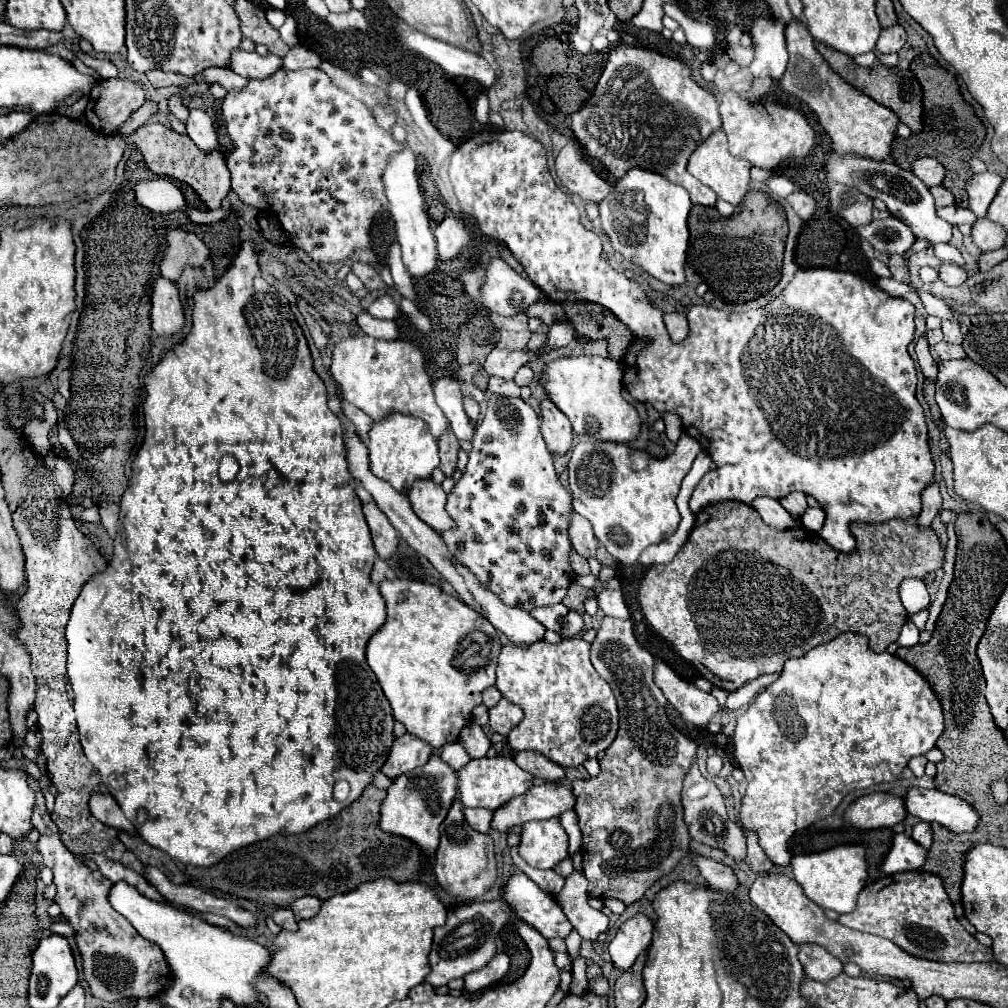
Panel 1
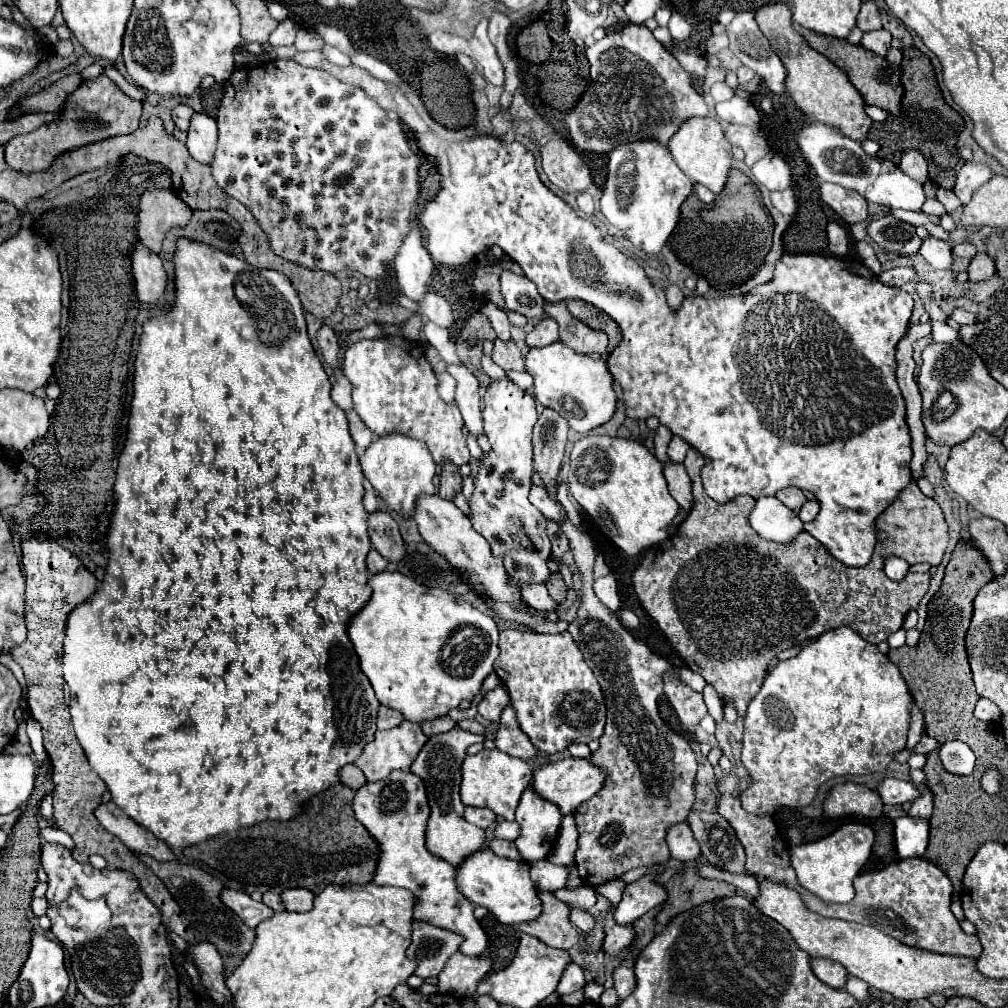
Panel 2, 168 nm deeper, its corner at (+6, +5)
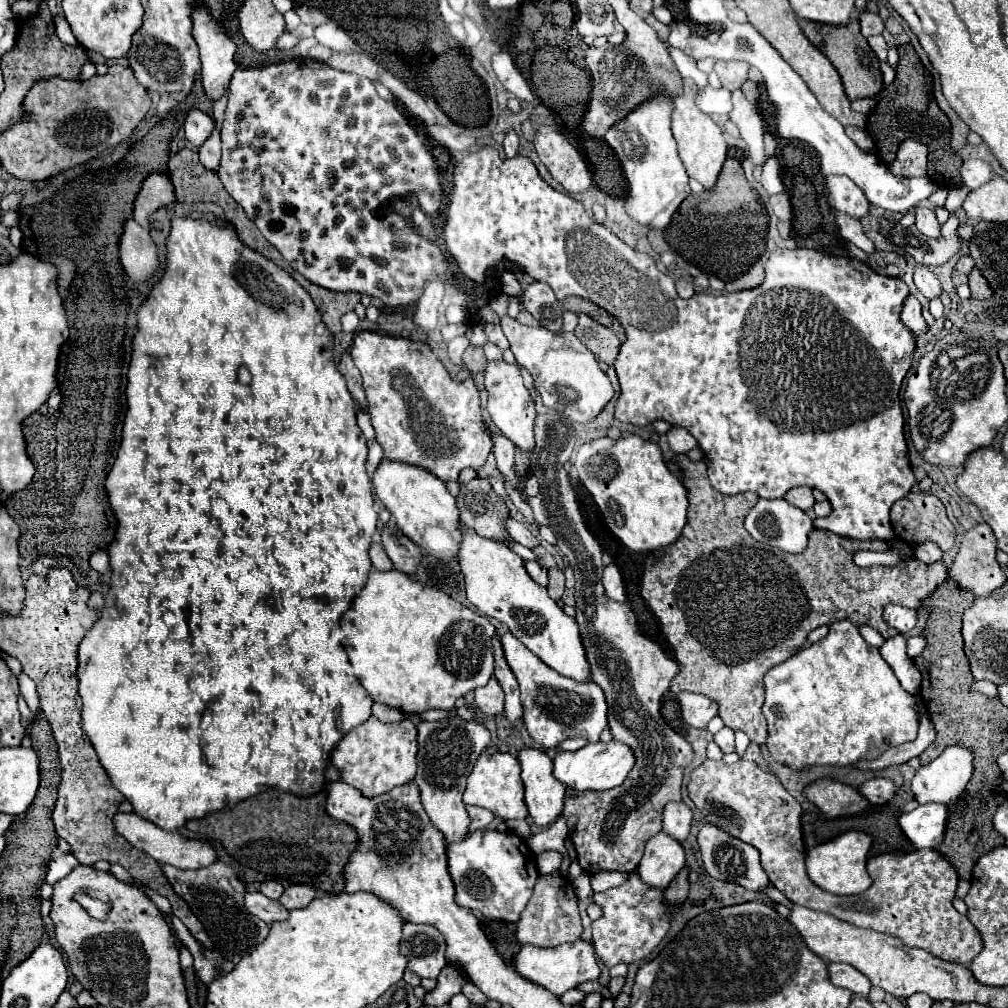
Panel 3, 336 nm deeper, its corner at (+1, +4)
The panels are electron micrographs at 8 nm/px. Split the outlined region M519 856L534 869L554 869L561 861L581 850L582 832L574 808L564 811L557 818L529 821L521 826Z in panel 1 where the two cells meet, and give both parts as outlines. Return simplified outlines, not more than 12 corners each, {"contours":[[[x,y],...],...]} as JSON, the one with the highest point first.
{"contours":[[[574,808],[557,817],[569,838],[569,856],[581,850],[582,832]],[[558,818],[521,826],[519,856],[534,869],[569,857]]]}

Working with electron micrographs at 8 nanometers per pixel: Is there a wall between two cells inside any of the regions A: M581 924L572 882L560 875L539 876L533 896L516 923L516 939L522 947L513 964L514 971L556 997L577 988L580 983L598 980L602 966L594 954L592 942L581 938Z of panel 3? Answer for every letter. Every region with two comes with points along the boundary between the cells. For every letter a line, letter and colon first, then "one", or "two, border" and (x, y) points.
A: two, border (581, 938), (551, 947), (536, 946), (530, 943), (525, 943), (522, 946)

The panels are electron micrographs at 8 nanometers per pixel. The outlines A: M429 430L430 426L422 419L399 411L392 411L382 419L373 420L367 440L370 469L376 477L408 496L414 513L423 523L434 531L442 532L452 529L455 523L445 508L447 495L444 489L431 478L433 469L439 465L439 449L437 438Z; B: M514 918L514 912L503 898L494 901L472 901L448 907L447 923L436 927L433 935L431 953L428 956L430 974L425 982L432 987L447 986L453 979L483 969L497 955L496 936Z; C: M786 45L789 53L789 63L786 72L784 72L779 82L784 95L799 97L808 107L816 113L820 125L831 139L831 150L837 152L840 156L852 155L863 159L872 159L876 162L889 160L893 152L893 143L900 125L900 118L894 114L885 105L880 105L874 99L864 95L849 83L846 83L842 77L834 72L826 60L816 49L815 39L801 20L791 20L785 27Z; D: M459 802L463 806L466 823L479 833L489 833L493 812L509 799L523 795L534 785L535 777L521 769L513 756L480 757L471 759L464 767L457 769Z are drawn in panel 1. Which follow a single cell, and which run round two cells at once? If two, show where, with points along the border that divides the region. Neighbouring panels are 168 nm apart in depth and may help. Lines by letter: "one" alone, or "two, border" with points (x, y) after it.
A: two, border (430, 478), (418, 478), (406, 492)
B: one
C: one
D: two, border (463, 807), (488, 808), (492, 812)

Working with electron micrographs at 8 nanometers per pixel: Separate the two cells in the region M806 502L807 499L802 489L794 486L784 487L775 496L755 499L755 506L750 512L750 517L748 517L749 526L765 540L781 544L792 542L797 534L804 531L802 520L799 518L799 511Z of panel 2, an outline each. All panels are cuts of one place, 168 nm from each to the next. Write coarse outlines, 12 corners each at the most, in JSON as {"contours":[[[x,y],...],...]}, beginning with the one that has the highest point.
{"contours":[[[784,487],[775,497],[794,511],[807,502],[802,489]],[[775,496],[755,499],[749,526],[781,544],[804,531],[799,511]]]}

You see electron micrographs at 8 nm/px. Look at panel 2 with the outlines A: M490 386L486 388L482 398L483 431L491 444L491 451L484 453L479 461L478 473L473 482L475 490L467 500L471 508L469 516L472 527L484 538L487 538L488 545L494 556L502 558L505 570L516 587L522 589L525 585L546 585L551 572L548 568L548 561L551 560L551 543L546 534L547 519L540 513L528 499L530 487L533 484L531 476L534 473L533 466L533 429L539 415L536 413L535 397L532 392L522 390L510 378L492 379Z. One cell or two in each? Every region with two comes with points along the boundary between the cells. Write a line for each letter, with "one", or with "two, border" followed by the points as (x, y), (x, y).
A: one

